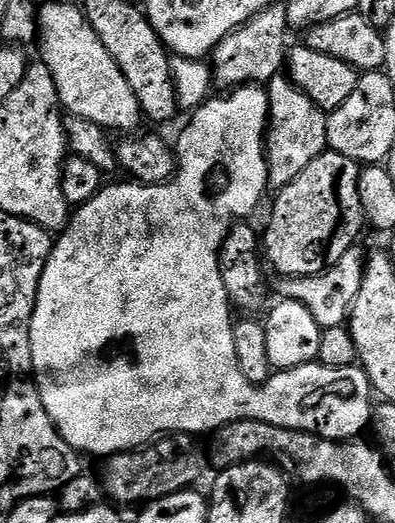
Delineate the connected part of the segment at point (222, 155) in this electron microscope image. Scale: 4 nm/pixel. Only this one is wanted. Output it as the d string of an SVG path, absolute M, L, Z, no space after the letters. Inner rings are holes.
M238 88L232 92L226 93L225 98L213 98L201 103L192 111L193 119L185 126L185 131L178 136L177 142L181 146L201 146L201 150L181 150L176 151L175 154L175 173L168 182L158 182L155 186L147 186L144 184L129 184L133 186L109 186L97 193L94 198L87 200L83 205L76 207L72 211L71 217L67 225L60 231L59 237L61 239L52 243L49 251L49 259L47 264L43 268L41 273L41 282L37 285L37 303L33 309L33 319L29 321L29 360L31 363L31 374L35 379L35 385L37 387L37 394L41 397L41 403L43 408L47 412L47 416L53 421L53 426L60 434L61 439L65 441L65 445L69 447L70 451L76 452L77 450L81 454L101 454L100 456L108 456L111 454L122 454L125 450L136 450L144 447L146 444L152 443L160 434L205 434L210 432L216 432L221 429L222 426L230 426L232 422L239 422L242 420L252 420L254 422L262 422L263 424L269 424L280 430L296 430L299 434L311 434L314 438L325 438L329 442L348 442L350 440L357 440L362 437L361 434L365 429L370 429L371 419L375 414L374 403L369 403L369 394L371 398L371 387L369 381L365 379L364 373L358 372L353 368L346 369L331 369L322 367L317 364L310 364L308 366L300 366L294 370L283 370L274 373L270 377L268 382L264 382L262 386L252 386L249 382L245 381L237 367L237 360L233 356L233 328L235 325L234 319L229 319L229 313L231 313L231 307L229 301L225 299L225 293L223 292L223 284L219 280L219 274L217 272L217 253L221 250L221 245L225 242L226 235L229 234L231 227L245 214L245 210L249 214L253 214L257 210L257 205L261 202L261 197L264 196L265 190L267 191L267 183L269 180L269 169L265 166L265 135L267 133L267 123L269 121L269 95L264 89L261 88Z

